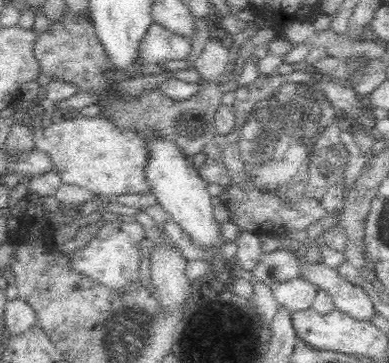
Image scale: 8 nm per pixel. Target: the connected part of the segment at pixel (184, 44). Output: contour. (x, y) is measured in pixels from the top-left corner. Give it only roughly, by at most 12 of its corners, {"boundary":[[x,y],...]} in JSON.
{"boundary":[[153,22],[141,44],[141,62],[189,58],[193,44]]}

